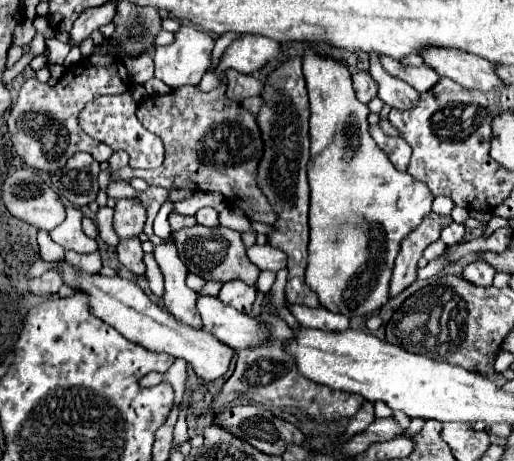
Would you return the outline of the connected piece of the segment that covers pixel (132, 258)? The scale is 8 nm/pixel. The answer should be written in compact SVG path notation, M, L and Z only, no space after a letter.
M138 237L120 239L120 243L116 245L116 255L128 271L132 271L134 275L144 275L144 271L146 271L146 265L142 261L144 251L142 251L142 243Z

